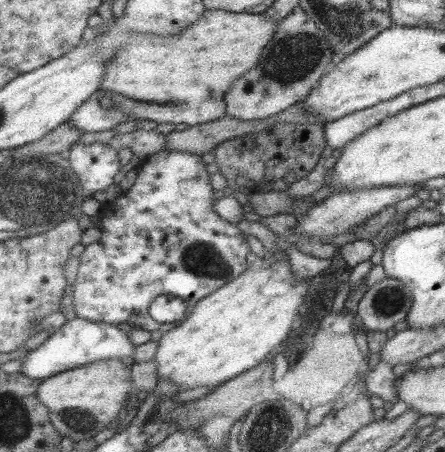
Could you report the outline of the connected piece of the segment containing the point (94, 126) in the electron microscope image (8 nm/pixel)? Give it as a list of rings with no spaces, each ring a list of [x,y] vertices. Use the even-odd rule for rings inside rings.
[[[91,94],[87,101],[75,109],[68,119],[75,129],[89,133],[111,130],[125,120],[133,120],[133,117],[129,117],[119,107],[113,106],[109,109],[102,109],[99,105],[98,96],[95,94]]]

